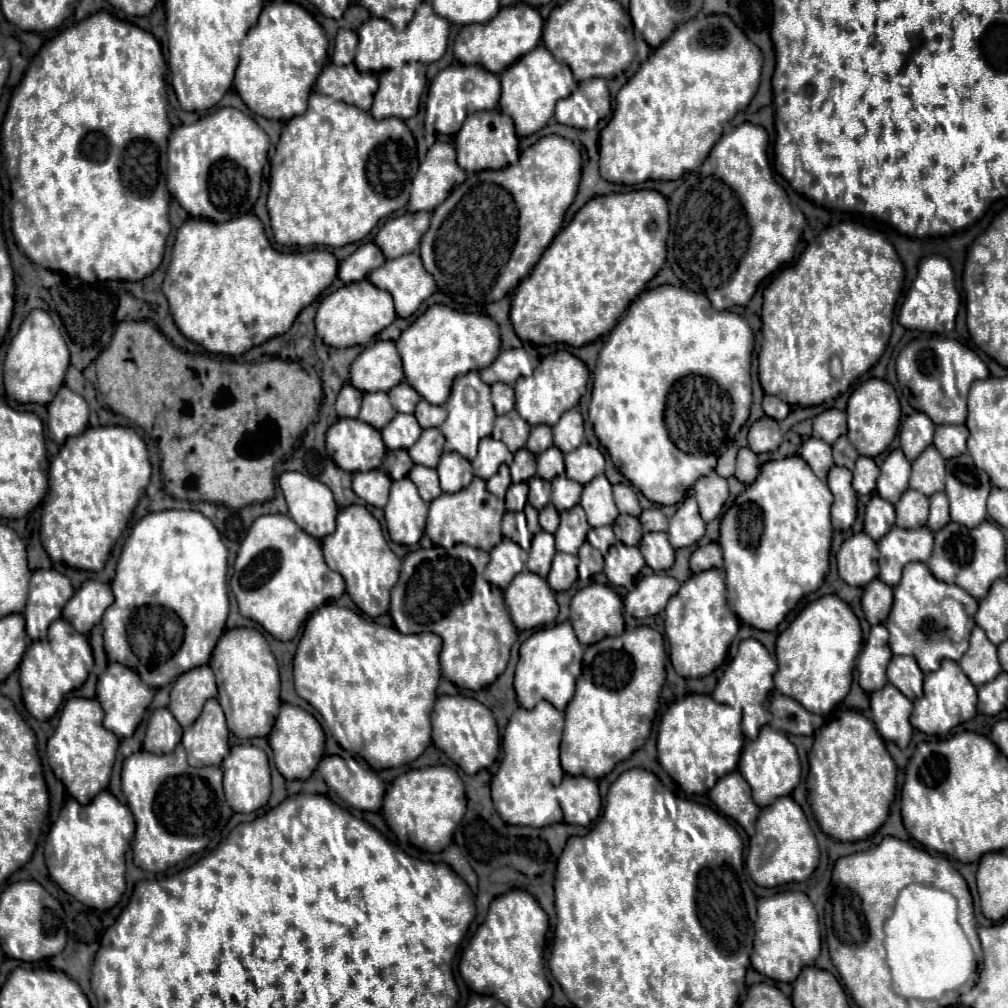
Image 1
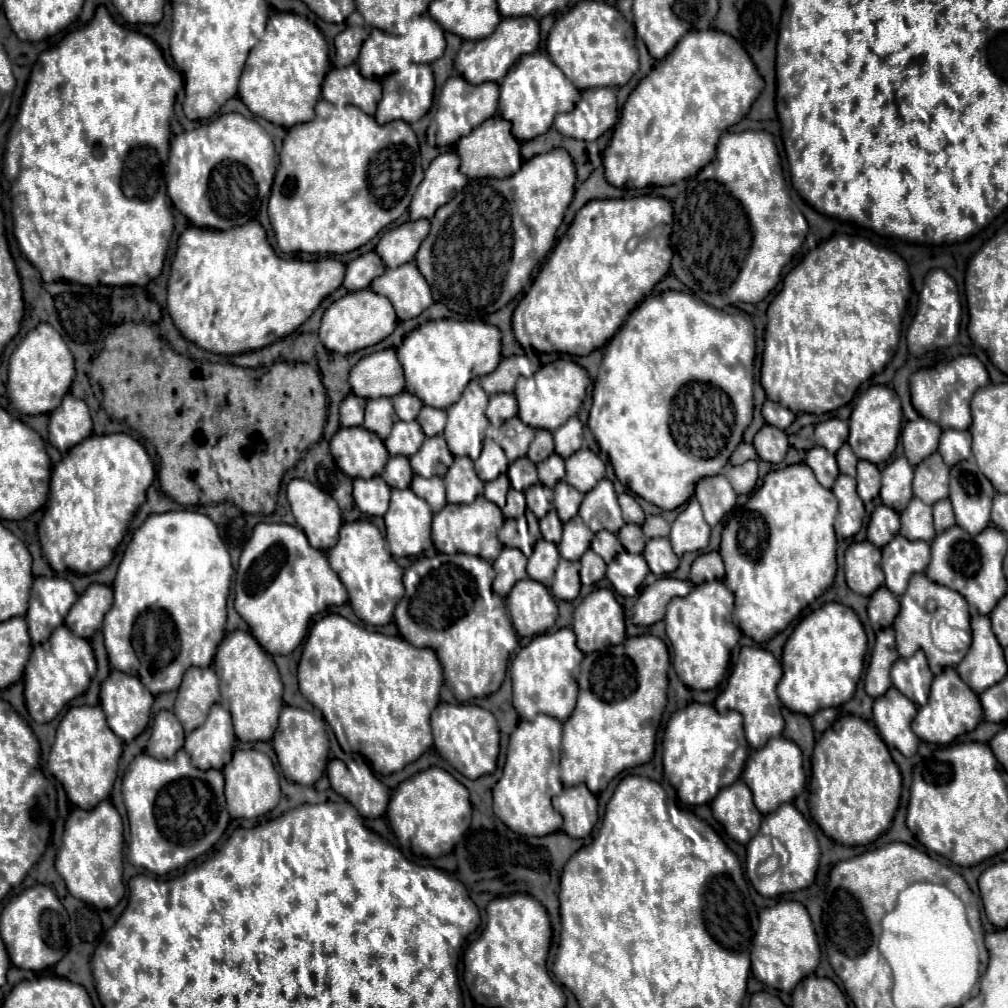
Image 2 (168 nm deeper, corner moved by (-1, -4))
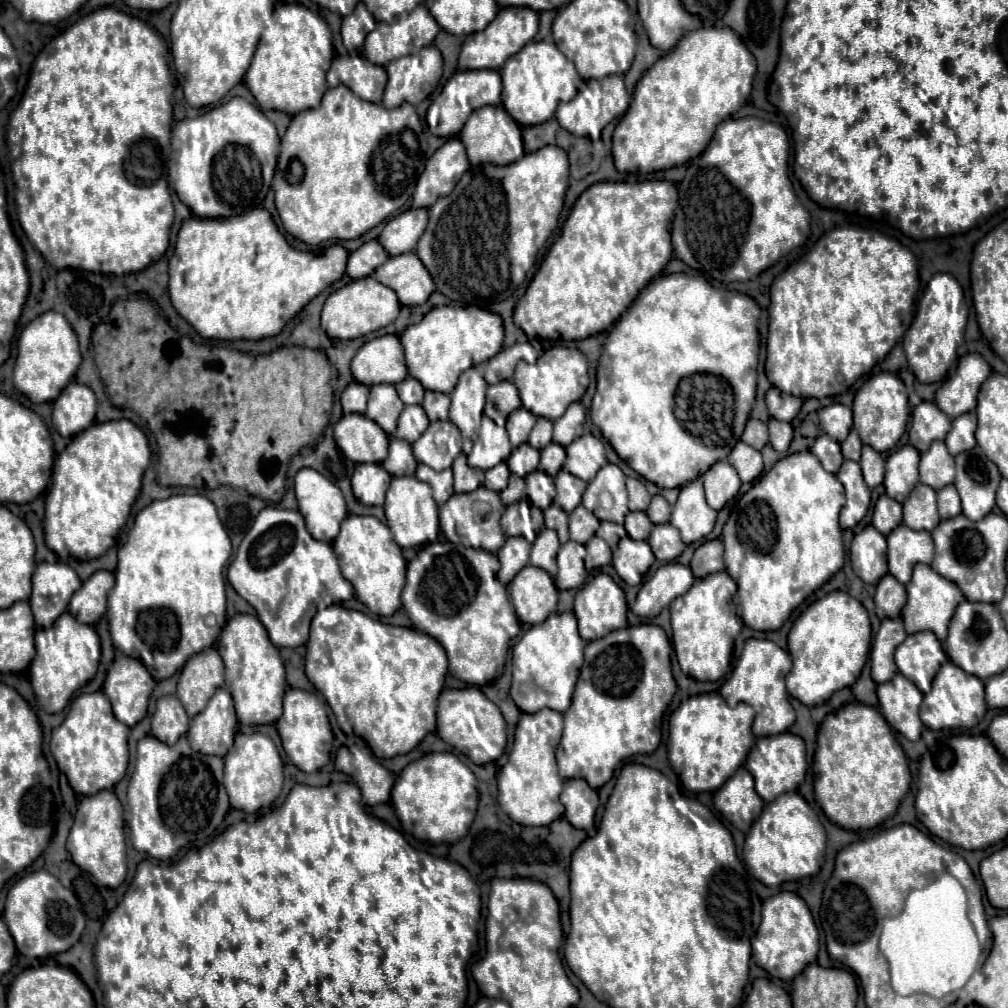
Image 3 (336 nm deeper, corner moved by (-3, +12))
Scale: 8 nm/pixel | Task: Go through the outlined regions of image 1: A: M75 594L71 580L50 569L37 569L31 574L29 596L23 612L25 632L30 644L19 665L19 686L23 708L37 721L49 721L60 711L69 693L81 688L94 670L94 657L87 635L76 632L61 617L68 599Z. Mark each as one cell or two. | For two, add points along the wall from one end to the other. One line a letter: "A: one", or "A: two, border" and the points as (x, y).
A: two, border (61, 617), (58, 617), (48, 627), (43, 640), (32, 642)

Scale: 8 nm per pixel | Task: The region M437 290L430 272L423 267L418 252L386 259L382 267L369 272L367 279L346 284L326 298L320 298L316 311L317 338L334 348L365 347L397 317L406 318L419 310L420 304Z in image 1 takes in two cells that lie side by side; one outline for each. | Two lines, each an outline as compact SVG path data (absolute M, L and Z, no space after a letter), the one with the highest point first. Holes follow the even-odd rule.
M418 252L407 253L405 256L399 256L398 258L386 259L382 267L369 272L367 279L371 284L374 284L374 287L381 288L392 296L397 317L404 319L408 319L412 314L416 313L420 304L437 290L437 284L432 279L430 272L423 267Z
M368 279L346 284L326 298L320 298L315 315L317 338L334 348L365 347L397 318L392 296L374 287Z

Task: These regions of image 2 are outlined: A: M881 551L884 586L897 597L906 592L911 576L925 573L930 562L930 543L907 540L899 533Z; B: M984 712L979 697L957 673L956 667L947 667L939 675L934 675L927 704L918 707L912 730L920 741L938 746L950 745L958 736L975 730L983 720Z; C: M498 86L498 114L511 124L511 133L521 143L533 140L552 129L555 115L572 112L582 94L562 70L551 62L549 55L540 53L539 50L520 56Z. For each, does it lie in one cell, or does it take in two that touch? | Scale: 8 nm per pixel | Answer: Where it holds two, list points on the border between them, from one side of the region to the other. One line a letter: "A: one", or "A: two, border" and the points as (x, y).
A: one
B: one
C: one

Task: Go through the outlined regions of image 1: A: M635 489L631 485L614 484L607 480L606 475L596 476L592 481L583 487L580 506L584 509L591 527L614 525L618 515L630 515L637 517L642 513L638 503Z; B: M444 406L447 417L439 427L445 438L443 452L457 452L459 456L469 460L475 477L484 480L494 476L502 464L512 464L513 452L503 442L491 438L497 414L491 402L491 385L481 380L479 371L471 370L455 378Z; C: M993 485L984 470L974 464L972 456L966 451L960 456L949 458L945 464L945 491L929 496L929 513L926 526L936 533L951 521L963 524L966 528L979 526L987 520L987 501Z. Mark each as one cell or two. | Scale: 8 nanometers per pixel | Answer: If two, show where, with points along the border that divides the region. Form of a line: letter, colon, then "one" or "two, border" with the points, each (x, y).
A: two, border (613, 486), (612, 499), (620, 514)
B: two, border (490, 436), (484, 437), (478, 443), (476, 454), (471, 462)
C: two, border (945, 491), (948, 500), (948, 513), (951, 520)

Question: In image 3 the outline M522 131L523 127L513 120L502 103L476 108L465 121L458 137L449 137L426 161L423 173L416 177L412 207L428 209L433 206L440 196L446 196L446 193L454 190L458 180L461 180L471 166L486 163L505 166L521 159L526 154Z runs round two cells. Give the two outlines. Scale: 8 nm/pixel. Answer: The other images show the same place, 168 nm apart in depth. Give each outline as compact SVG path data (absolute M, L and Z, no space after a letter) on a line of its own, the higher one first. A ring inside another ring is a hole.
M499 103L476 108L469 116L469 119L465 121L464 128L461 129L458 138L465 145L471 166L486 163L505 166L516 162L516 160L521 159L526 154L522 131L523 127L513 120L512 116L502 106L502 103Z
M449 137L425 163L425 169L416 177L411 204L428 209L440 196L454 190L458 180L471 167L465 145L458 137Z

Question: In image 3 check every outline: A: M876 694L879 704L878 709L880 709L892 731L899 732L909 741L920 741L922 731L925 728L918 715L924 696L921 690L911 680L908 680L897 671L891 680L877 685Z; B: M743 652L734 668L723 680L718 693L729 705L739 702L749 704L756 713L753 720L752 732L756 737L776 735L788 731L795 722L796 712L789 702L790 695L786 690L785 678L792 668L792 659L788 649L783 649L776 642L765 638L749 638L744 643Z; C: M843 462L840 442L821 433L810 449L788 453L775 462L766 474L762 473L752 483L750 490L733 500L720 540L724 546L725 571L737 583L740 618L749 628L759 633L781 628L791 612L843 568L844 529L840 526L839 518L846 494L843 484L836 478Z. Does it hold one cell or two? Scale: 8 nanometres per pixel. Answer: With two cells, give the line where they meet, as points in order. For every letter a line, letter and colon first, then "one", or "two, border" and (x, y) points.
A: one
B: one
C: two, border (810, 449), (820, 464), (827, 471), (835, 474)

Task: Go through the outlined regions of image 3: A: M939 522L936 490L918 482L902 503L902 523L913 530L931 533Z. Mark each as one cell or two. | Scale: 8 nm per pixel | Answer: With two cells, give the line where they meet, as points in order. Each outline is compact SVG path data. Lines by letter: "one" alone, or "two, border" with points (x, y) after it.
A: one

